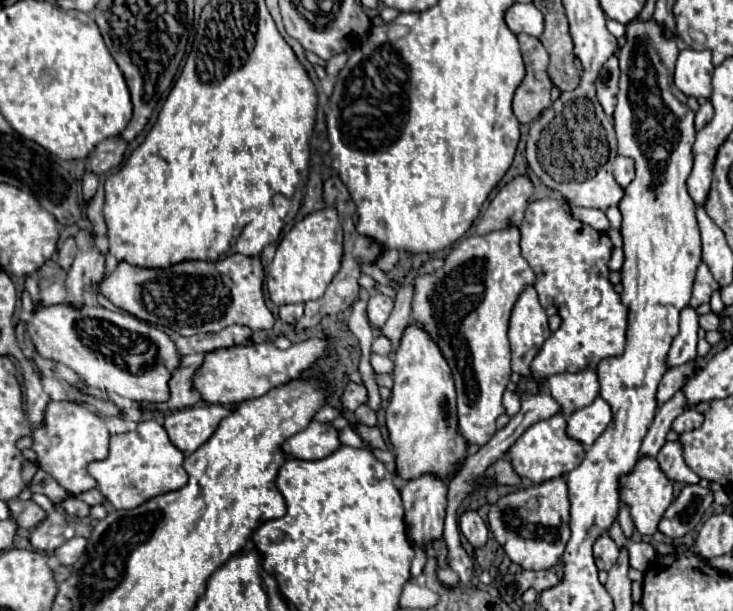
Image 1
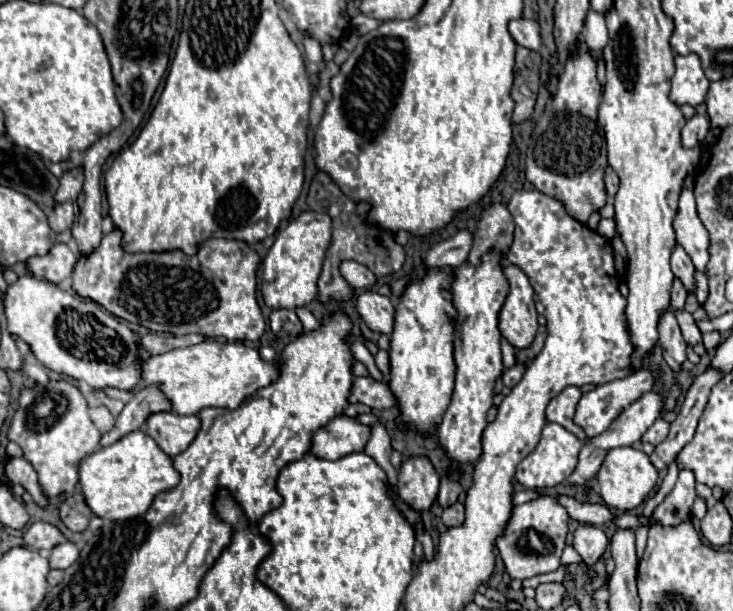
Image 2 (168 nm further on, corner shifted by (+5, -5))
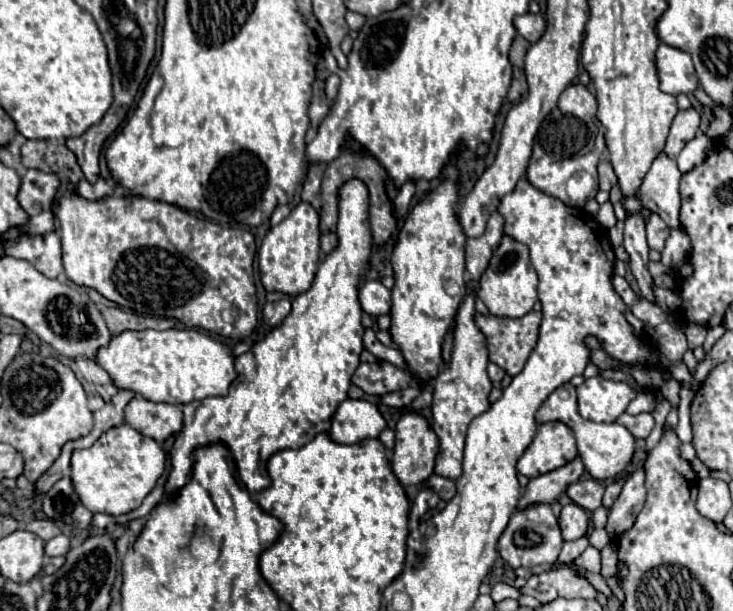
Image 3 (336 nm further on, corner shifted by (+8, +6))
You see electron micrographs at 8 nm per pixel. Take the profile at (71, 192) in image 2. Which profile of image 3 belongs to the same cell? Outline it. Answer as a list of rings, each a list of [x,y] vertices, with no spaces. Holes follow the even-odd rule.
[[[28,170],[22,176],[18,202],[30,216],[36,216],[42,210],[50,208],[58,190],[60,190],[58,174],[42,172],[42,170]]]

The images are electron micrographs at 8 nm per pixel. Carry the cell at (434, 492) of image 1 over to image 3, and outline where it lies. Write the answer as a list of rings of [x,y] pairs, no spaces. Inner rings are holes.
[[[404,412],[396,426],[396,446],[392,454],[392,472],[402,486],[420,486],[434,474],[434,458],[438,452],[438,438],[426,418],[416,412]]]

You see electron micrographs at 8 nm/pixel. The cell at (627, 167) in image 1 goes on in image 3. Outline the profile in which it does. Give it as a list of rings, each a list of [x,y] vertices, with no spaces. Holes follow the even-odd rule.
[[[602,158],[598,164],[598,182],[600,182],[600,190],[610,190],[618,182],[612,164],[606,158]]]

